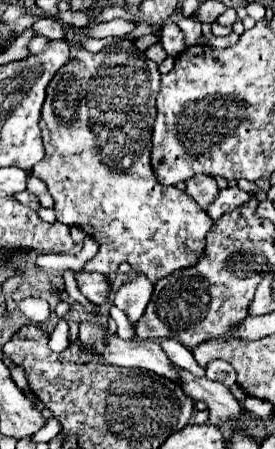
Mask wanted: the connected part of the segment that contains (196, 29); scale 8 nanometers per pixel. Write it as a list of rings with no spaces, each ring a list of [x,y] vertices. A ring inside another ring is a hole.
[[[185,18],[185,20],[179,20],[177,26],[179,26],[179,30],[185,36],[185,46],[199,44],[199,38],[201,38],[202,34],[202,24],[197,24],[197,20],[193,20],[193,18]]]

